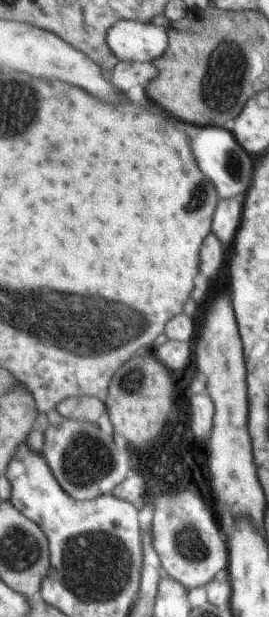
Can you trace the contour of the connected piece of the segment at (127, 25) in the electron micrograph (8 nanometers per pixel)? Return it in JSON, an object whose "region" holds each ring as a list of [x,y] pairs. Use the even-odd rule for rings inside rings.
{"region":[[[119,20],[108,31],[108,44],[121,62],[154,62],[167,51],[169,37],[164,26]]]}

